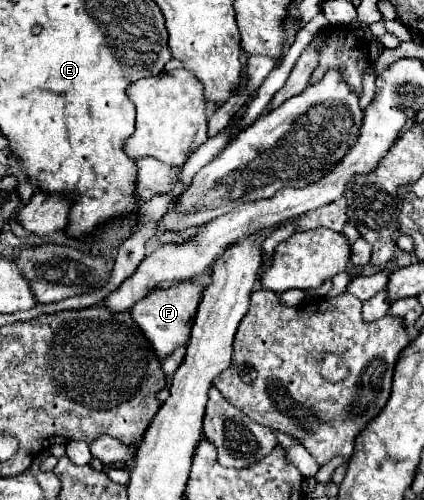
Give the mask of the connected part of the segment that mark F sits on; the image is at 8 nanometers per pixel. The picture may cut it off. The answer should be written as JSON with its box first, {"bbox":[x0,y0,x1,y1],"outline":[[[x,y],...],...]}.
{"bbox":[130,281,204,359],"outline":[[[192,281],[174,283],[166,289],[158,287],[158,291],[150,291],[150,295],[146,295],[146,299],[140,299],[130,309],[132,319],[140,325],[144,335],[150,339],[158,359],[166,359],[178,345],[188,343],[194,315],[202,301],[202,291],[204,291],[204,285],[200,285],[200,283],[192,283]]]}

